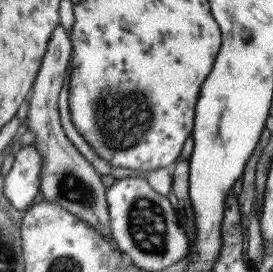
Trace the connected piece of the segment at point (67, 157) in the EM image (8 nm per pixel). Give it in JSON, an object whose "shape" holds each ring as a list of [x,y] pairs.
{"shape":[[[62,25],[50,35],[46,45],[46,53],[38,75],[32,83],[32,91],[28,97],[28,110],[25,116],[26,129],[35,134],[34,148],[42,156],[42,169],[40,169],[40,195],[42,201],[58,204],[60,208],[72,213],[80,221],[92,227],[93,232],[99,234],[106,242],[113,243],[113,236],[108,222],[108,204],[106,204],[105,188],[100,182],[100,177],[86,159],[70,143],[66,137],[60,121],[58,120],[57,98],[64,81],[66,63],[70,59],[71,39],[64,31]]]}

